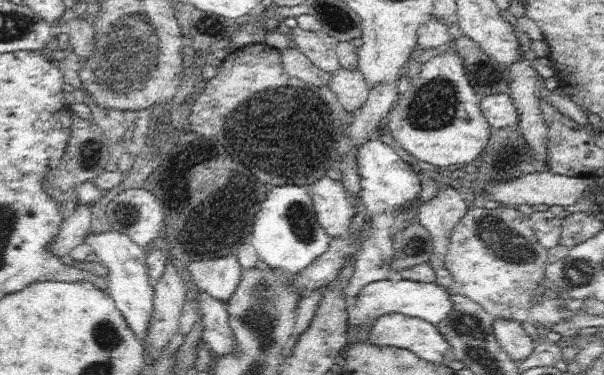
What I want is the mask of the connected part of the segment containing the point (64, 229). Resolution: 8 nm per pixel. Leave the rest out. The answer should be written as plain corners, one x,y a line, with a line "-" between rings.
89,205
77,206
71,216
62,220
60,232
55,236
53,242
47,246
51,253
61,258
69,254
76,246
84,242
87,234
91,231
91,213

